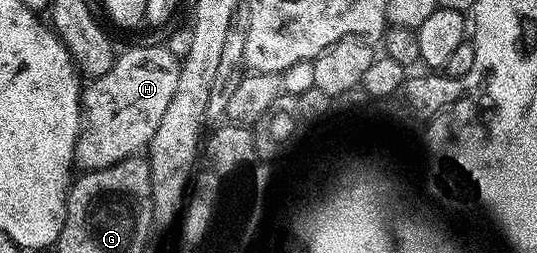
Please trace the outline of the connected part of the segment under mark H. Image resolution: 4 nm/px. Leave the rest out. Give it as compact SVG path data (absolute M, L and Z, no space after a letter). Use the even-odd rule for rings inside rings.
M165 45L134 46L115 57L112 68L99 78L93 79L82 92L82 129L78 132L78 143L74 148L75 163L83 171L108 168L125 158L133 158L149 147L152 136L156 136L156 128L160 128L160 120L168 109L168 104L176 92L176 80L180 59L172 56Z

